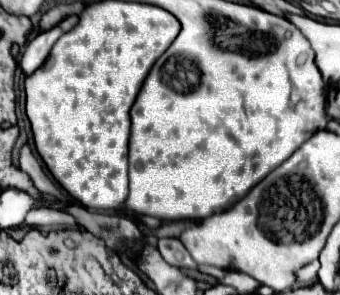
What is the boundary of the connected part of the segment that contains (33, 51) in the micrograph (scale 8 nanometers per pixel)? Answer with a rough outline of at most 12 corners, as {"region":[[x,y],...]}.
{"region":[[68,16],[40,32],[22,54],[20,68],[32,74],[40,68],[54,42],[78,24]]}

